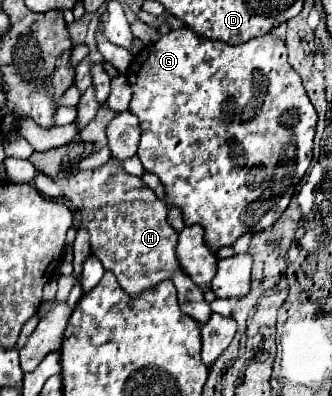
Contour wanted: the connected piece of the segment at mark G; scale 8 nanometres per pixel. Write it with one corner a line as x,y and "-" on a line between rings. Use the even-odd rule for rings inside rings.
184,26
180,30
168,32
158,42
150,44
150,46
144,46
134,56
134,60
132,60
132,64
130,64
128,72
126,72
126,78
128,78
128,84
132,88
130,112
138,116
140,128
142,128
142,138
140,138
140,146
138,146
138,158
140,158
142,166
148,172
152,172
152,174
156,174
160,178
160,182
166,188
168,202
182,210
184,224
186,226
200,224
204,228
204,242
206,242
206,246
210,246
212,250
220,250
222,246
232,246
238,236
242,236
246,232
260,232
264,228
270,228
278,220
278,216
286,210
286,206
288,206
288,202
290,202
298,182
302,180
302,176
306,174
306,170
310,166
310,160
312,160
312,140
314,140
314,130
316,130
316,110
314,110
310,98
306,96
306,90
302,86
300,76
290,66
286,46
284,46
284,42
278,36
266,34
266,36
258,36
258,38
252,38
252,40
244,42
244,46
242,44
228,46
224,42
206,40
206,38
194,34
190,28
-
290,152
294,152
292,158
286,156
-
276,172
280,172
280,176
282,176
280,184
284,184
286,188
272,192
272,188
278,188
278,186
272,186
272,178
274,178
-
266,192
272,192
272,196
264,198

